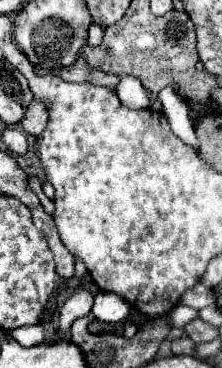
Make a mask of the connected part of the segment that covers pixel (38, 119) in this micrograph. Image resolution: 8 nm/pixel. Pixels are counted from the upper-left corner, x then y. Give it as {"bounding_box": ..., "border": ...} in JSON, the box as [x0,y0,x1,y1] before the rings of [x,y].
{"bounding_box":[20,100,46,136],"border":[[[32,100],[30,106],[28,106],[28,110],[26,110],[26,116],[20,122],[20,126],[24,128],[26,134],[40,136],[42,128],[46,126],[46,106],[42,106],[36,100]]]}

